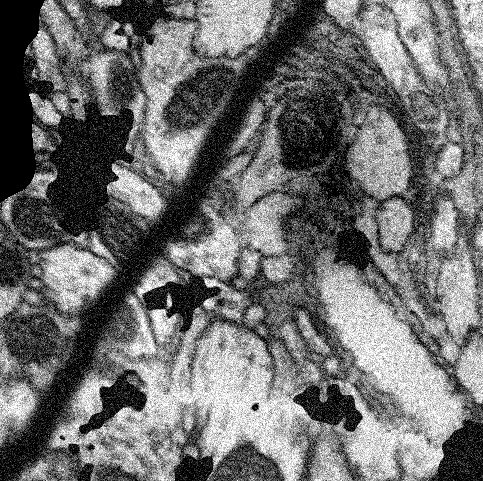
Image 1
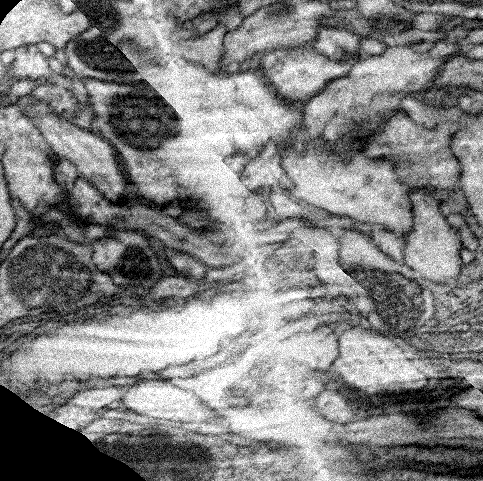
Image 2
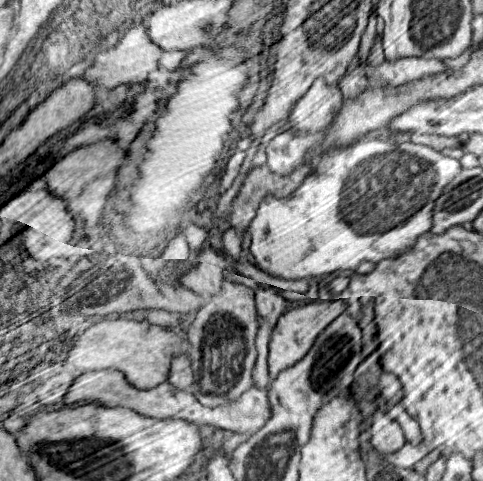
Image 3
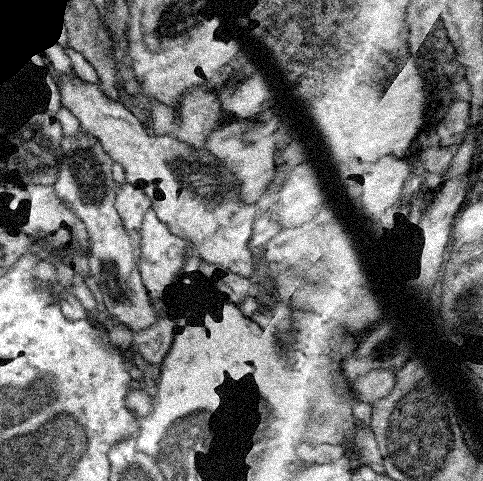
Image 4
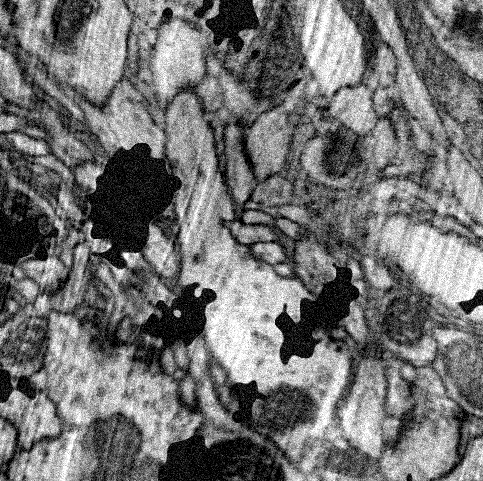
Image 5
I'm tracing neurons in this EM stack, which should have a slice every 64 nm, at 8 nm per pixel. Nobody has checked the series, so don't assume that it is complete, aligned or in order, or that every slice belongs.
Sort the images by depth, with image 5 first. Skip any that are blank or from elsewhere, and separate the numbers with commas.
5, 2, 4, 1, 3

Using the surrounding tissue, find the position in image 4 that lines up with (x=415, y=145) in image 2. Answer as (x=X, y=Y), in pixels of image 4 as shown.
(x=192, y=123)

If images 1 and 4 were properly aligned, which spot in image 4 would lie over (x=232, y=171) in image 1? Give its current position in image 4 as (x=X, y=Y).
(x=278, y=136)

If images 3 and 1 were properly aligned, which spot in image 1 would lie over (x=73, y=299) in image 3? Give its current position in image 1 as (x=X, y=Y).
(x=302, y=111)

